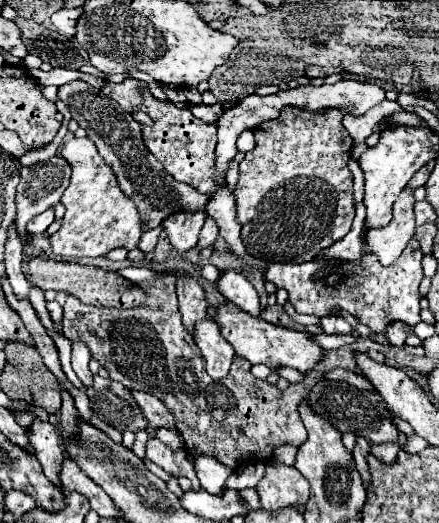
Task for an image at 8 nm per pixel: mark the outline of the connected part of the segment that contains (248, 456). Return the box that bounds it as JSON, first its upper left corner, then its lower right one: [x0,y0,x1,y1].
[63,280,307,468]

